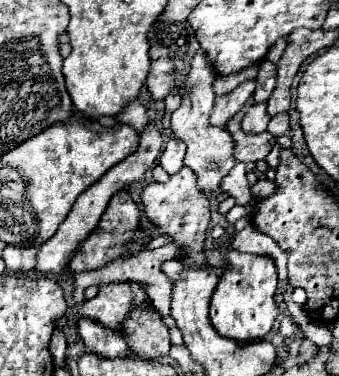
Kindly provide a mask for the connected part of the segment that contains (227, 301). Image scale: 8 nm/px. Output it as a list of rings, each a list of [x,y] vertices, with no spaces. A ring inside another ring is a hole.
[[[227,251],[227,263],[229,269],[219,279],[211,297],[211,305],[209,305],[211,325],[221,337],[227,339],[235,339],[235,341],[263,339],[271,331],[279,315],[275,303],[275,291],[277,291],[275,263],[269,257],[237,253],[237,251]]]

